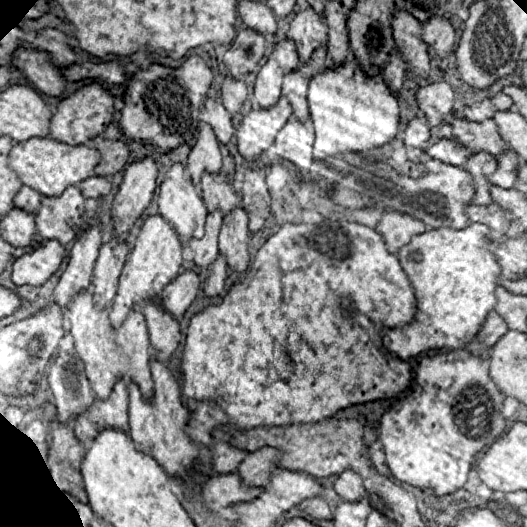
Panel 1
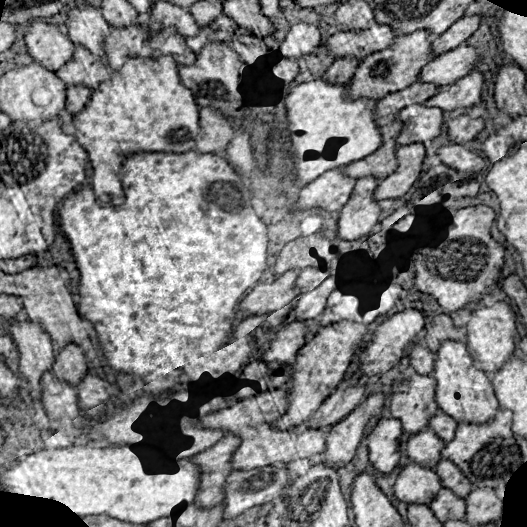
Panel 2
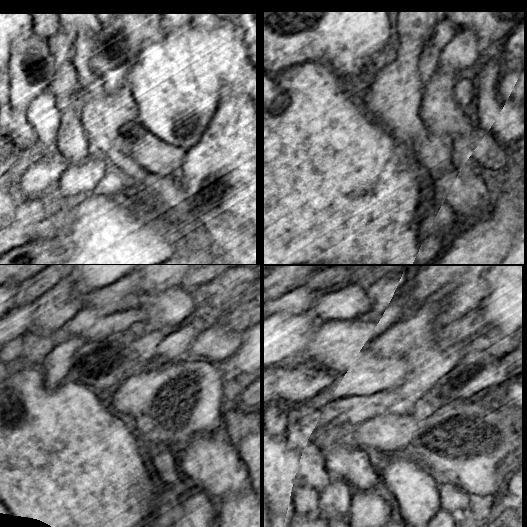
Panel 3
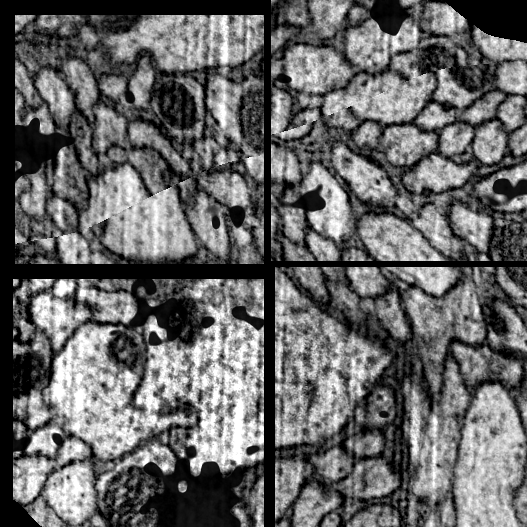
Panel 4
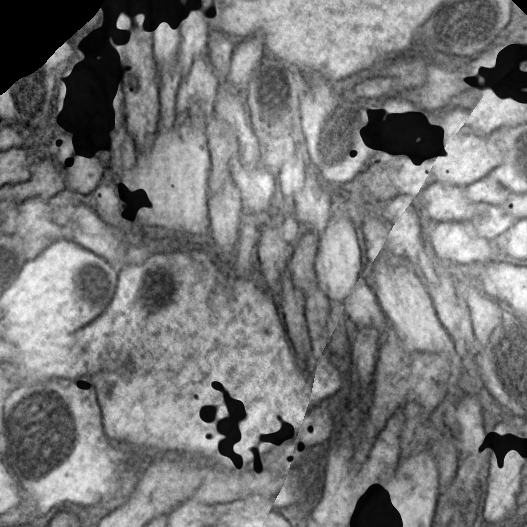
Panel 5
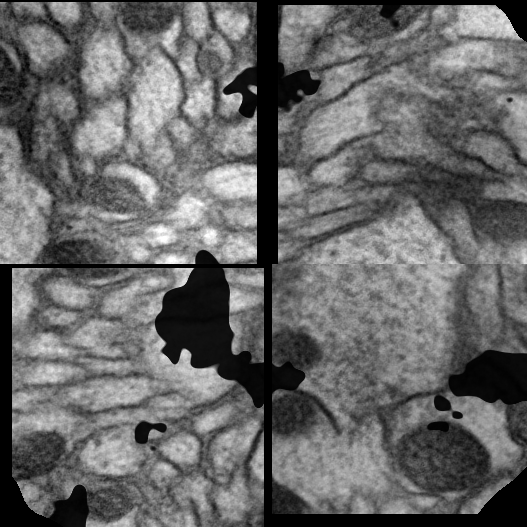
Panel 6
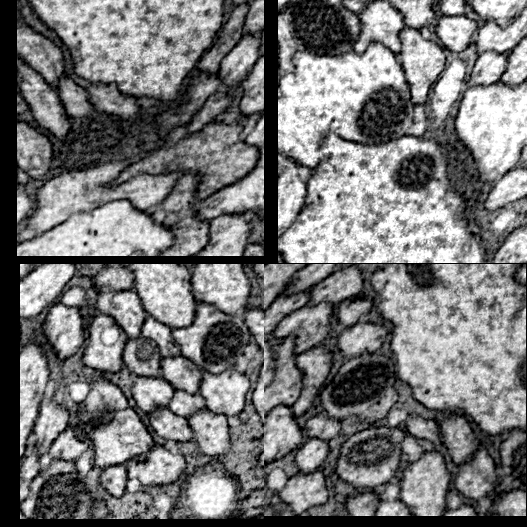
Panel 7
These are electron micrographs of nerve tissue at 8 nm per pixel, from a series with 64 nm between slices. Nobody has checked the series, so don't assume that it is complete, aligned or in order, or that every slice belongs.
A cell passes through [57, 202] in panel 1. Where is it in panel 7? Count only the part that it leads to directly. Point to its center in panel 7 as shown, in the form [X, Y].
[127, 308]

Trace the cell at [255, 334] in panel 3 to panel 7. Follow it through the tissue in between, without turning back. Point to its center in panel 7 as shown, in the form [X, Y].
[25, 299]

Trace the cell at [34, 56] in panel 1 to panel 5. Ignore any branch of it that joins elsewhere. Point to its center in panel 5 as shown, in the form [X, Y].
[440, 86]

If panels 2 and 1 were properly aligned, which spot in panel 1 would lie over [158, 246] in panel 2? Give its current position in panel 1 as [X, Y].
[329, 330]

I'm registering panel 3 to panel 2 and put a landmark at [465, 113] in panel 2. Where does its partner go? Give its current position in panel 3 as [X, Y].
[13, 347]

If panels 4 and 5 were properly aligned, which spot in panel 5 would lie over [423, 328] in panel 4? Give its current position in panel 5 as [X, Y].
[388, 370]

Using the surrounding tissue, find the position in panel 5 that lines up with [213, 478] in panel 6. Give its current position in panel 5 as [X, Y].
[49, 204]

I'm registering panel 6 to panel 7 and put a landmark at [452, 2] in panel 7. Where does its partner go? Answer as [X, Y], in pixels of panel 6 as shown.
[168, 478]

